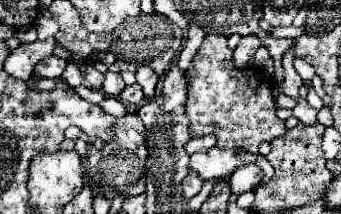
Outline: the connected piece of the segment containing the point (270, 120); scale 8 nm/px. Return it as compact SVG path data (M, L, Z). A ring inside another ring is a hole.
M209 34L197 50L189 70L187 90L187 118L191 138L215 134L219 148L241 148L257 154L261 142L271 142L285 134L285 122L275 114L271 96L271 80L265 72L249 66L239 70L231 64L233 50L227 48L227 36Z

